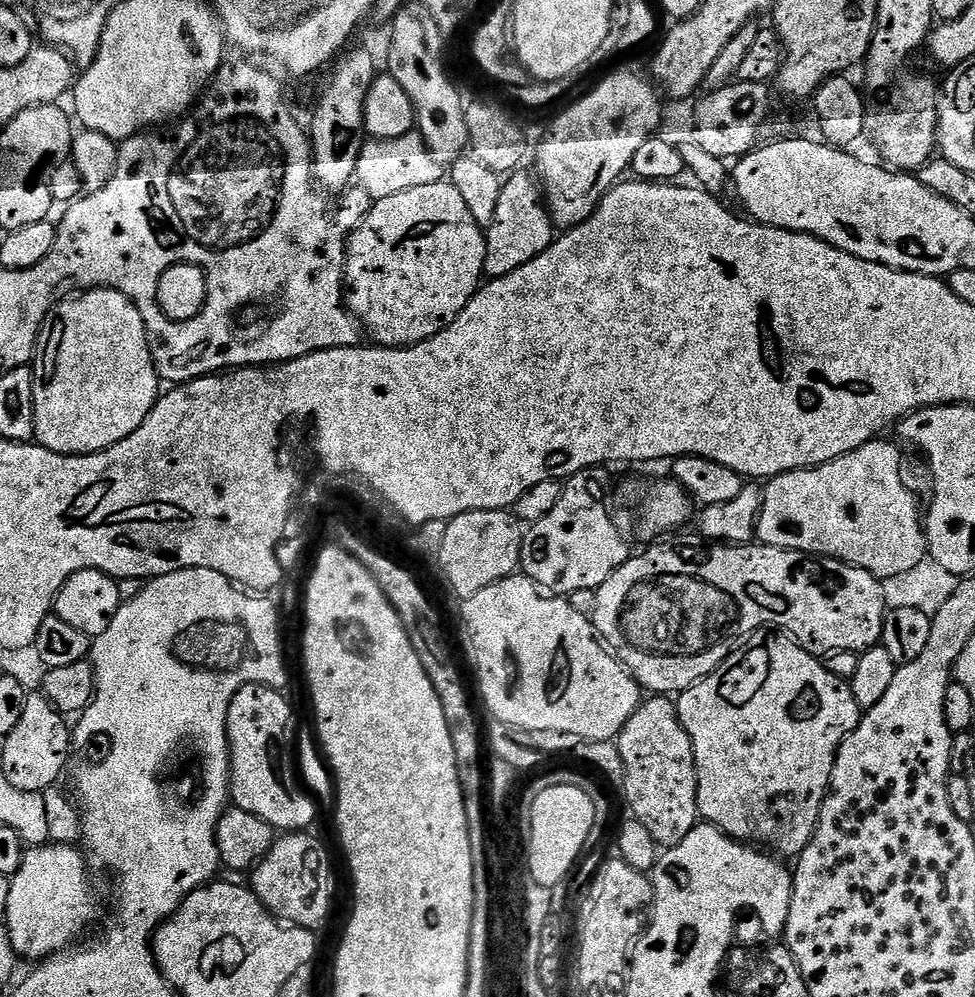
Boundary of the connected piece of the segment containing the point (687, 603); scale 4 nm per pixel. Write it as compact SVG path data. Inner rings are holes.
M753 542L751 544L737 544L735 546L716 546L712 553L701 564L691 564L683 560L676 552L663 552L660 548L652 548L641 556L629 555L628 560L621 568L616 568L606 582L596 589L596 605L590 617L596 635L614 653L617 660L631 672L637 684L648 694L679 694L690 686L694 686L726 659L735 648L739 648L753 632L764 629L786 630L793 640L797 640L807 652L824 654L820 652L853 652L859 654L868 648L880 644L880 635L884 625L884 614L888 611L889 601L884 601L885 585L874 574L853 564L844 564L840 560L809 556L806 552L792 552L789 548L772 548L769 544Z

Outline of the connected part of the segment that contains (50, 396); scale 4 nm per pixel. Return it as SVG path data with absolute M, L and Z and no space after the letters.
M89 288L88 291L73 295L60 301L44 320L40 330L36 355L30 365L32 369L32 389L34 390L34 426L36 427L35 443L40 447L57 452L63 456L89 456L95 452L105 452L110 446L130 438L142 422L146 422L146 414L156 405L162 395L162 381L156 375L156 362L152 359L153 345L150 343L148 328L144 325L142 314L138 314L138 306L113 288Z

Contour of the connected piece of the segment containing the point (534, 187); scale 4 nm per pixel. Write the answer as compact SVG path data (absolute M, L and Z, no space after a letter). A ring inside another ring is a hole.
M517 170L501 183L498 194L498 210L494 210L494 222L486 229L486 262L484 276L499 278L518 270L526 262L538 258L550 247L554 239L554 225L548 215L541 185L535 175L527 176Z

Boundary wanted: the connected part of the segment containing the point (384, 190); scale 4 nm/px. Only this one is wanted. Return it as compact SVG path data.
M415 131L407 132L402 138L389 140L369 139L361 147L356 163L359 187L370 194L373 201L390 198L390 194L402 194L402 190L414 190L414 186L430 186L441 183L446 176L445 165L439 164L430 154L426 142Z

